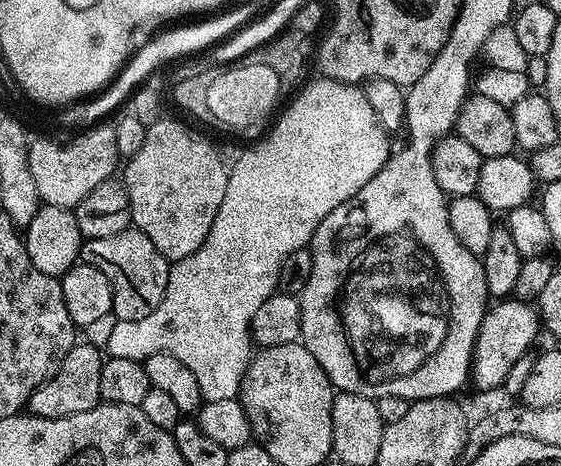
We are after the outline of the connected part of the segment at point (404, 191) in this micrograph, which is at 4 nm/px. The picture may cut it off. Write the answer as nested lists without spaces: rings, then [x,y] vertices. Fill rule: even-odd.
[[[406,147],[400,148],[400,153],[392,152],[387,162],[341,207],[329,211],[325,219],[316,227],[311,236],[309,248],[313,267],[309,275],[309,283],[305,283],[303,292],[299,297],[301,307],[301,344],[305,346],[317,359],[319,366],[325,371],[325,375],[331,380],[336,390],[345,393],[356,393],[376,399],[385,395],[397,395],[408,399],[422,399],[424,397],[451,397],[462,387],[468,384],[471,372],[471,354],[475,352],[475,340],[479,334],[479,328],[483,322],[483,315],[489,308],[489,298],[485,287],[485,271],[480,258],[474,257],[453,235],[453,227],[449,227],[449,215],[447,214],[448,198],[441,191],[437,179],[433,175],[433,167]]]

